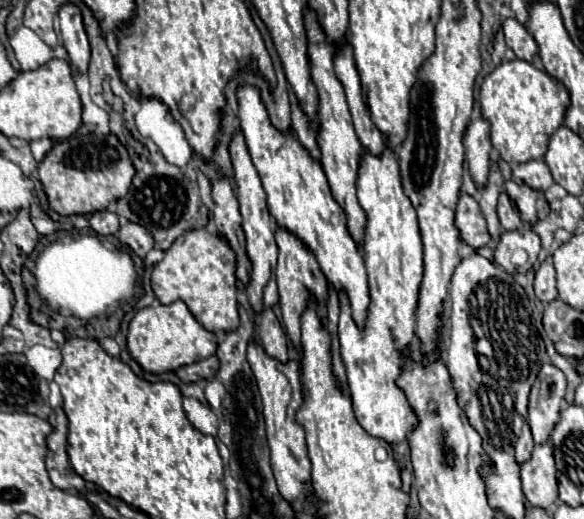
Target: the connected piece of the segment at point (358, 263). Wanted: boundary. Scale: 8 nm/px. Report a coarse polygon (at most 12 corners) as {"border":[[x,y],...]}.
{"border":[[241,86],[241,130],[275,224],[315,254],[363,328],[363,256],[323,168]]}

